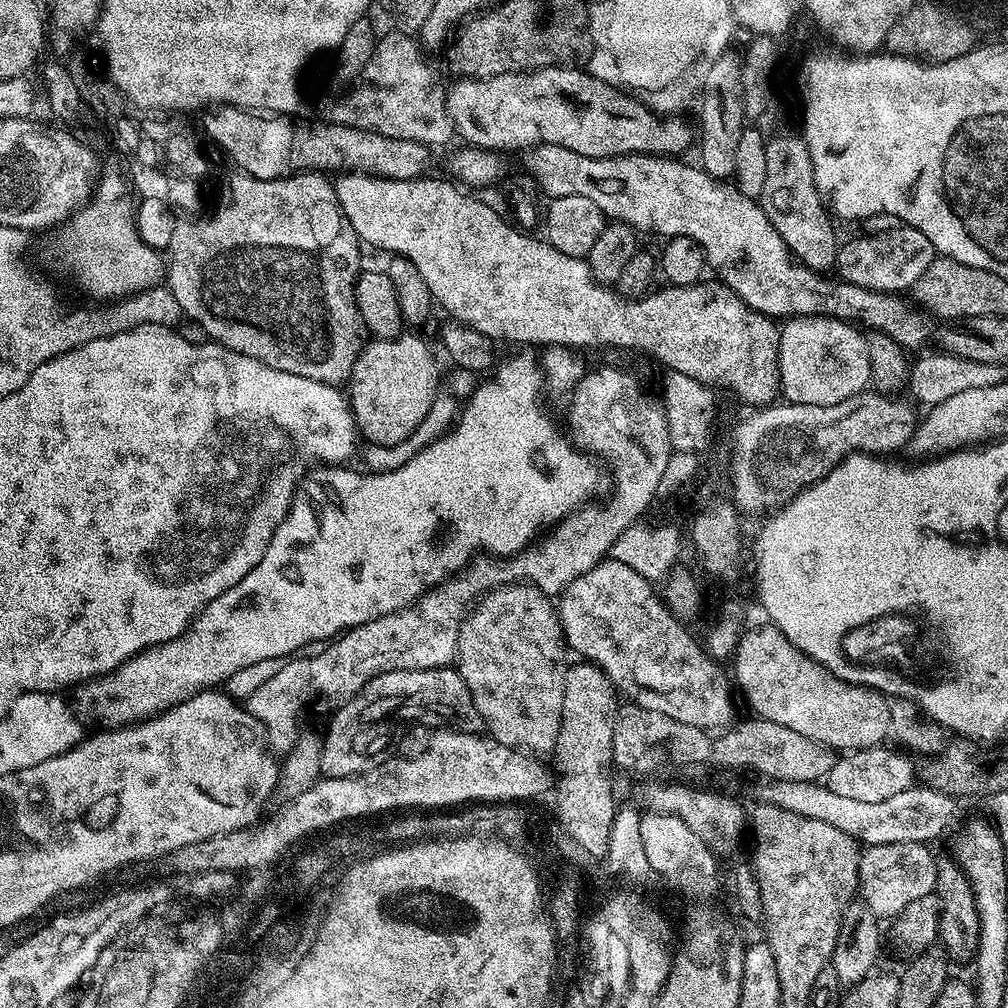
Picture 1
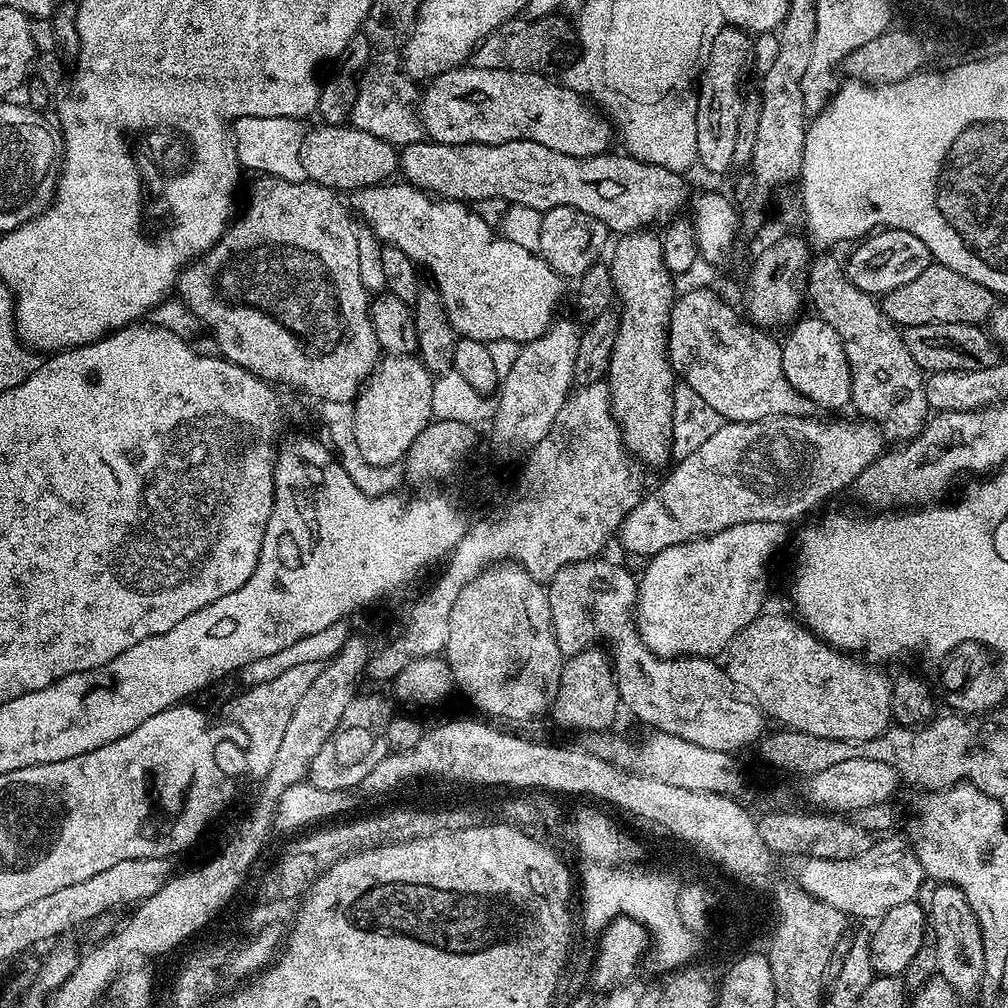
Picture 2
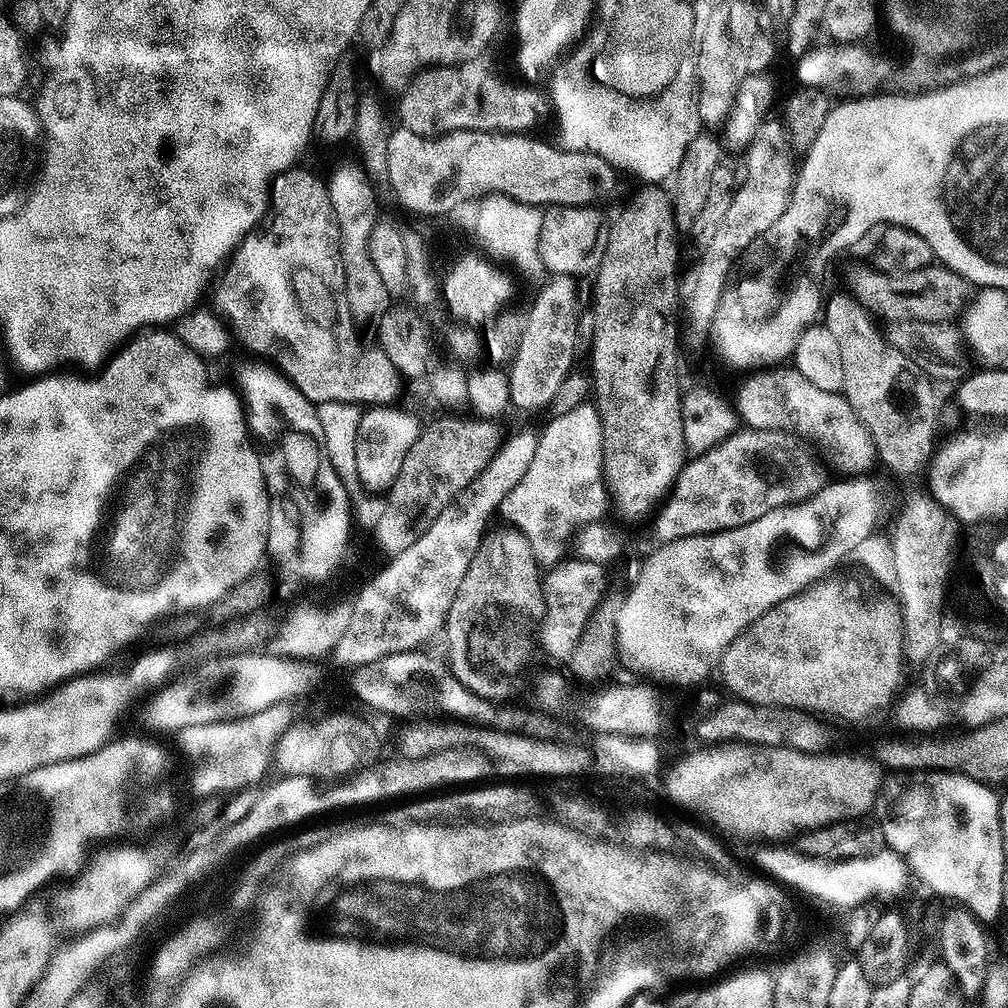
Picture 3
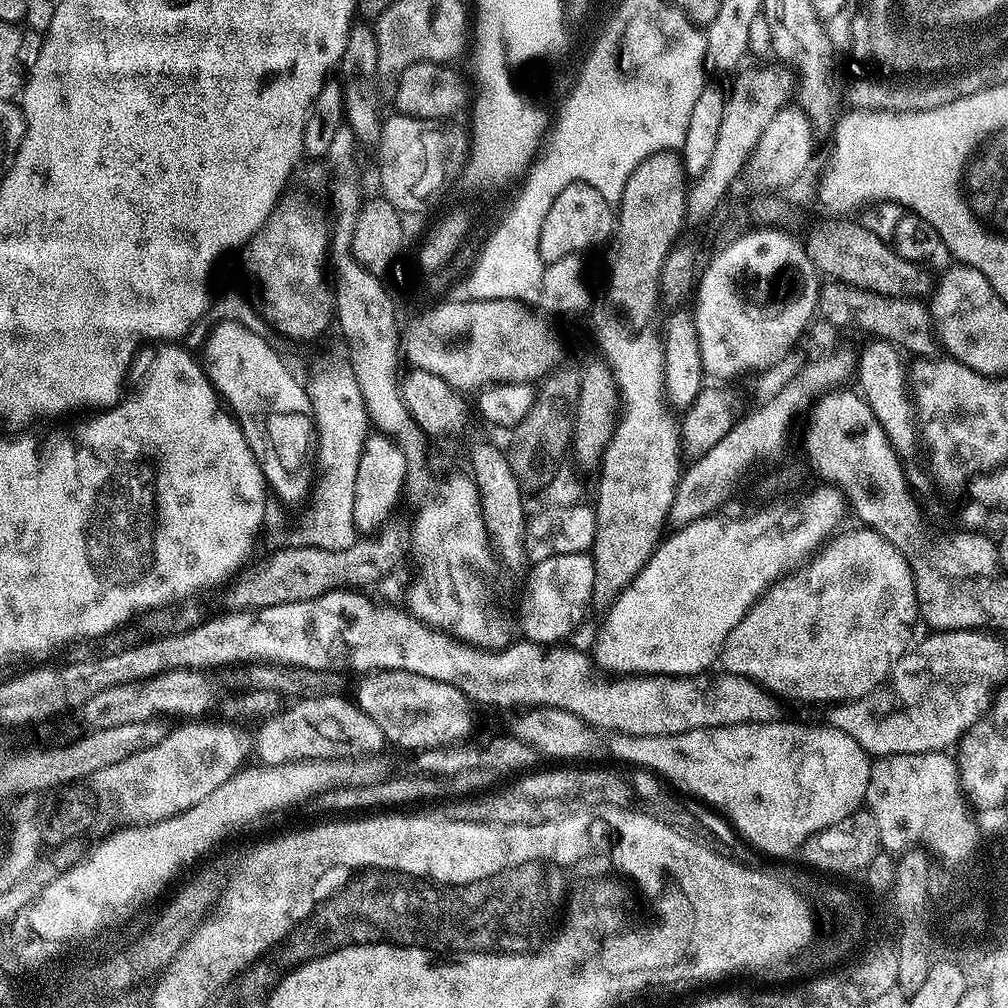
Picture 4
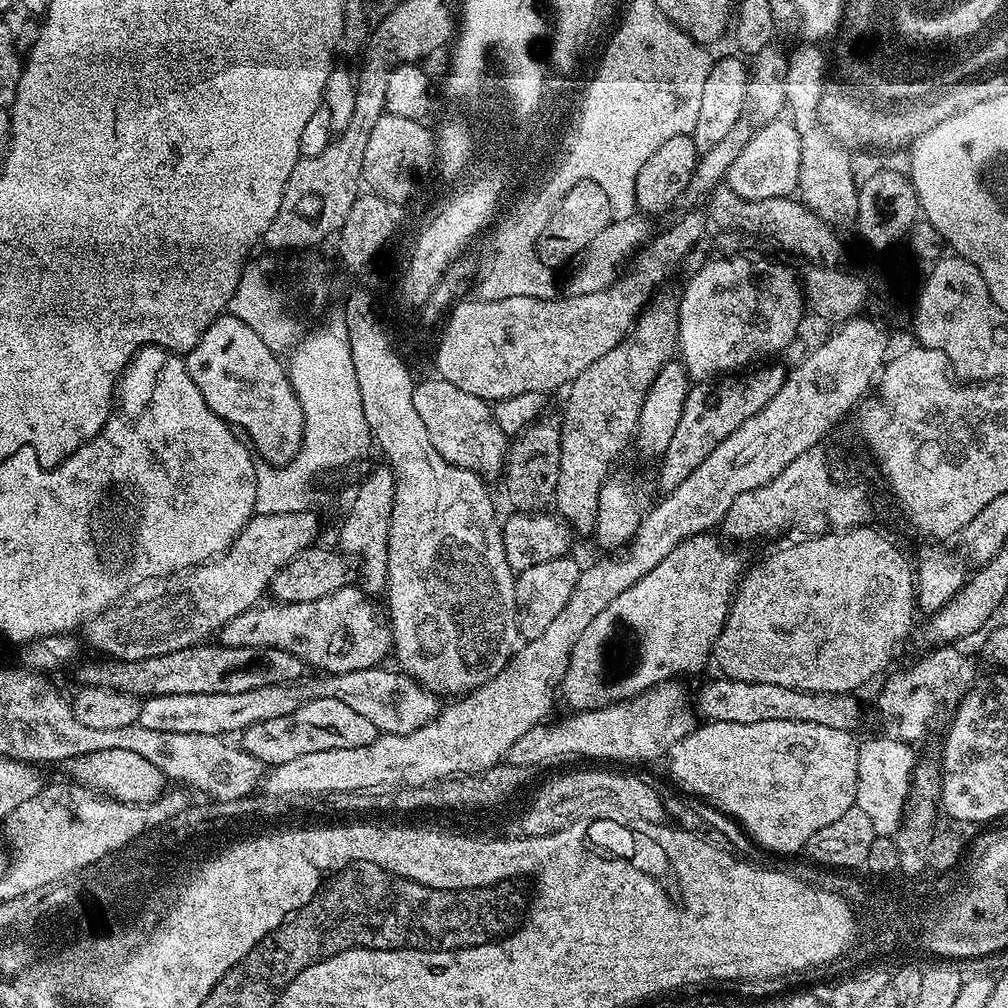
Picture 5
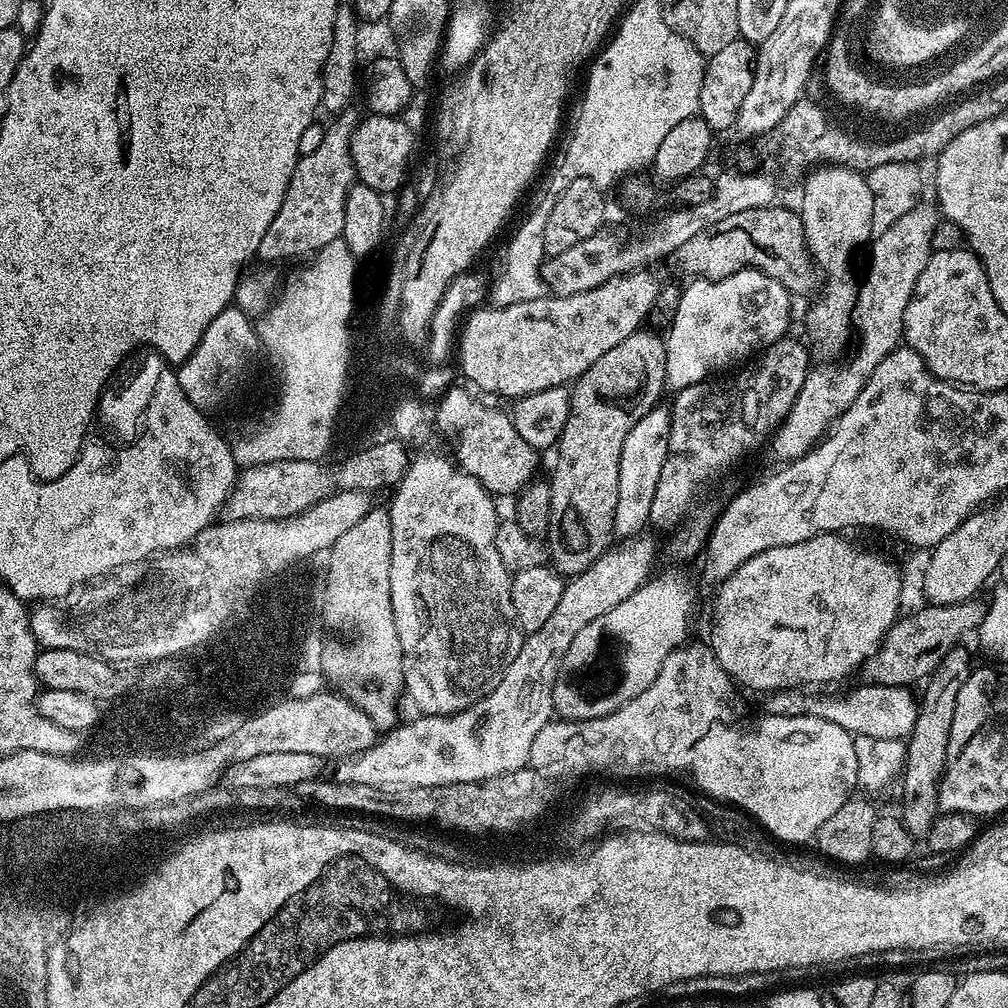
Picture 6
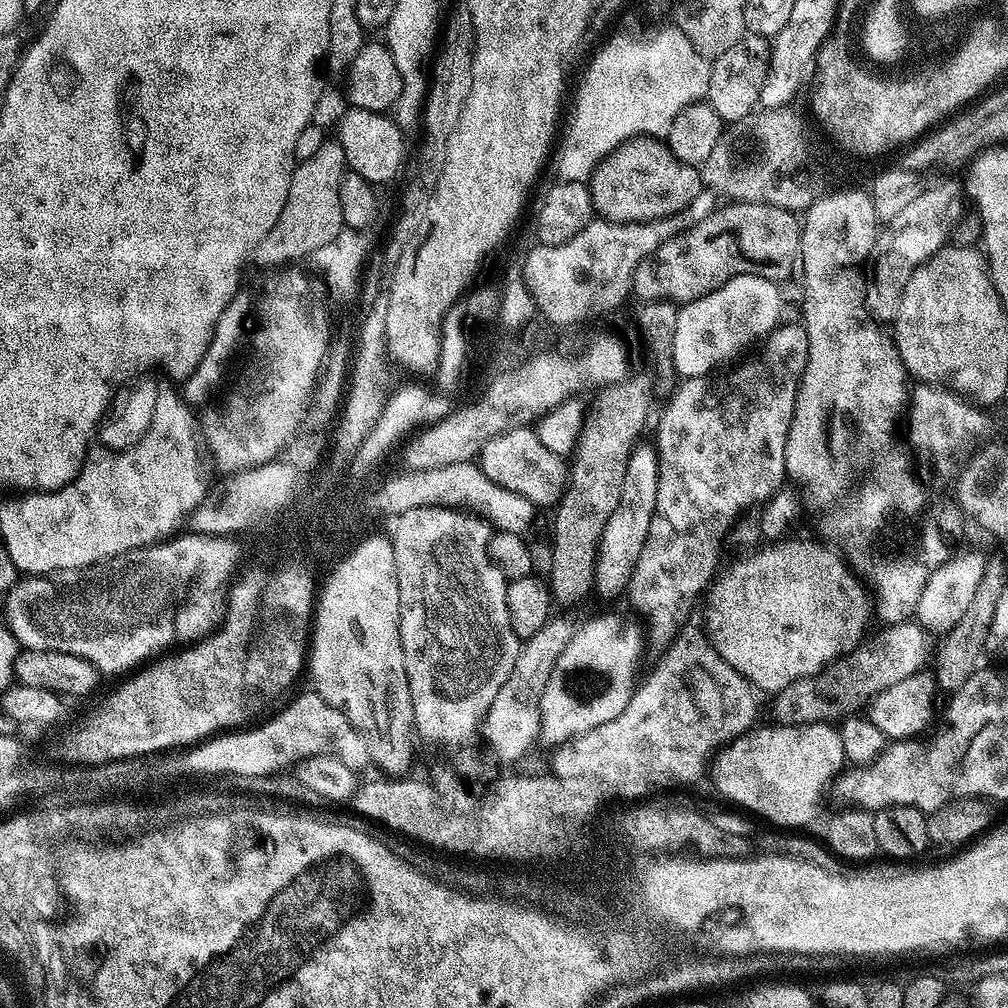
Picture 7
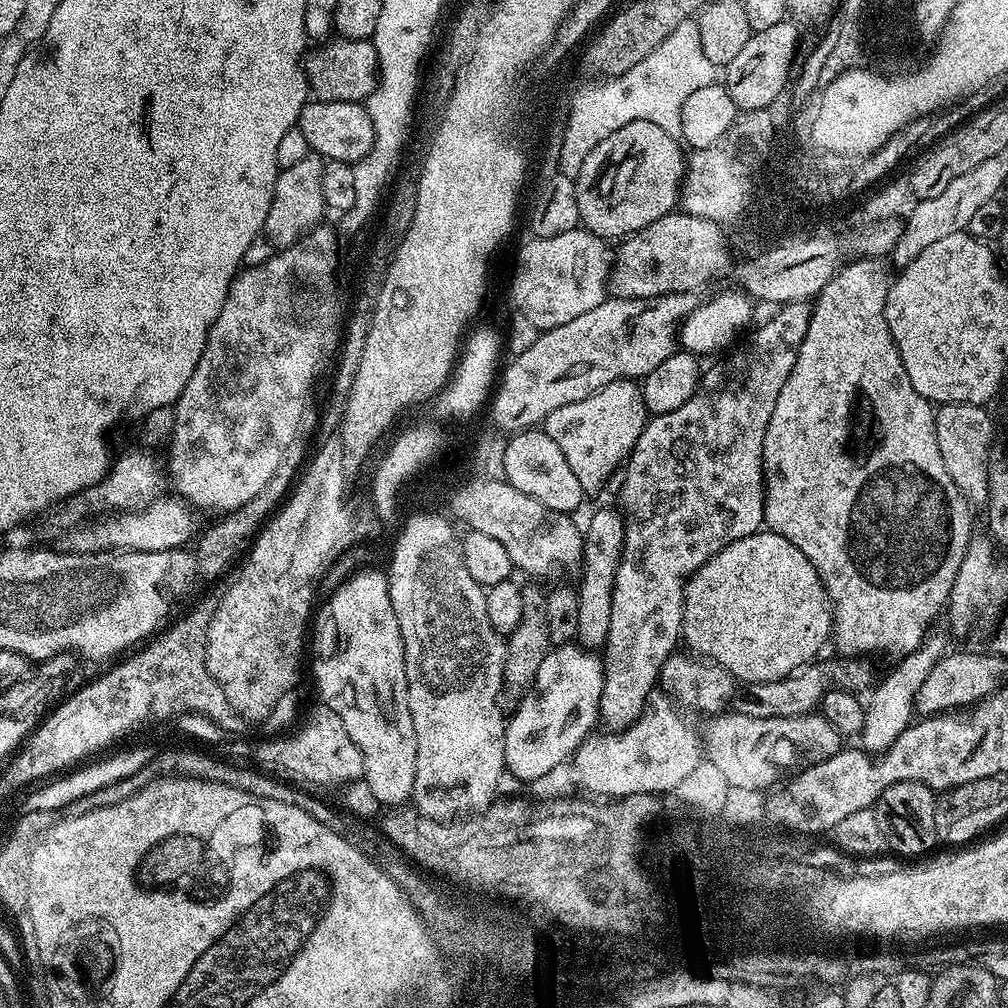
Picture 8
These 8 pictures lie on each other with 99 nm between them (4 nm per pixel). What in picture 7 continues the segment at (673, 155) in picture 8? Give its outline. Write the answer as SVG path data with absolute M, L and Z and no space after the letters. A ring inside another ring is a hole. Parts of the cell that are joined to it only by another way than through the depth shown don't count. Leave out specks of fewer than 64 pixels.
M646 135L633 136L632 139L627 140L624 144L619 144L618 147L606 157L606 159L601 160L600 164L592 173L590 187L592 190L592 207L595 215L599 217L599 219L606 220L611 224L644 223L647 220L664 219L667 216L672 216L675 212L681 211L683 208L690 206L692 200L694 200L704 188L699 171L695 165L687 164L678 159L678 157L668 149L667 143L665 143L663 139Z

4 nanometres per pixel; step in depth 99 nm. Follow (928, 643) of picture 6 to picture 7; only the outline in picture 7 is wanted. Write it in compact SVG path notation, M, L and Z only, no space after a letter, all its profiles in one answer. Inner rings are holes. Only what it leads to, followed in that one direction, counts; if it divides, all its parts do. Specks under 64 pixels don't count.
M889 624L879 630L881 632L876 632L873 636L871 633L852 651L839 656L822 671L790 682L781 692L775 693L771 697L773 721L776 724L823 724L839 721L843 717L859 713L865 706L871 705L878 694L894 686L894 682L902 682L902 678L910 678L910 674L925 667L924 659L927 656L929 659L930 648L924 645L926 633L919 624Z

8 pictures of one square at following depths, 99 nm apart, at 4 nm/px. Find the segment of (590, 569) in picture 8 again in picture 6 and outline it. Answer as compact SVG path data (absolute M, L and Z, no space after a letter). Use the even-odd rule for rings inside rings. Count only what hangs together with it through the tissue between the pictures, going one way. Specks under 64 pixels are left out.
M667 407L652 408L630 426L626 442L622 442L622 459L618 462L618 506L614 510L613 533L620 538L641 535L650 524L650 506L654 506L654 490L666 462L670 442L671 411Z

